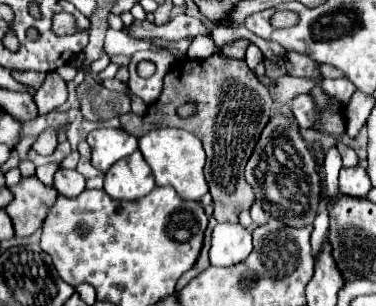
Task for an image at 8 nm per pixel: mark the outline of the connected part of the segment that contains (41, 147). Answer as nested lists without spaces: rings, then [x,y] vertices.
[[[48,128],[36,139],[33,149],[37,153],[47,156],[53,153],[57,144],[58,139],[55,131]]]

